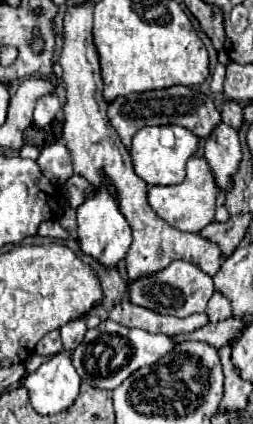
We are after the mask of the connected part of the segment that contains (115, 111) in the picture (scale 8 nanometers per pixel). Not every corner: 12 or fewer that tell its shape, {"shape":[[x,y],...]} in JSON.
{"shape":[[186,86],[120,96],[108,120],[128,148],[146,126],[208,138],[222,118]]}

